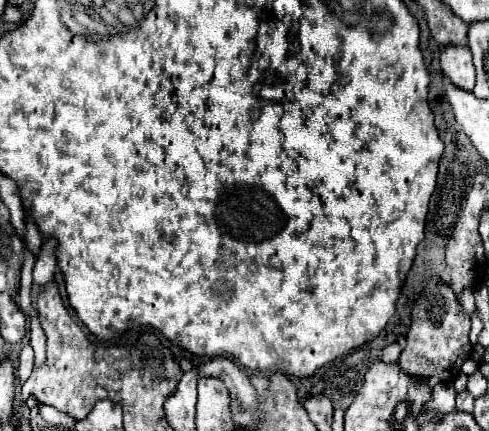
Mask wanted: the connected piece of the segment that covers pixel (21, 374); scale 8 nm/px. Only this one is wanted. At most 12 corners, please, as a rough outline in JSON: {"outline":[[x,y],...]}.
{"outline":[[30,345],[20,351],[16,379],[26,381],[34,369],[34,351]]}

